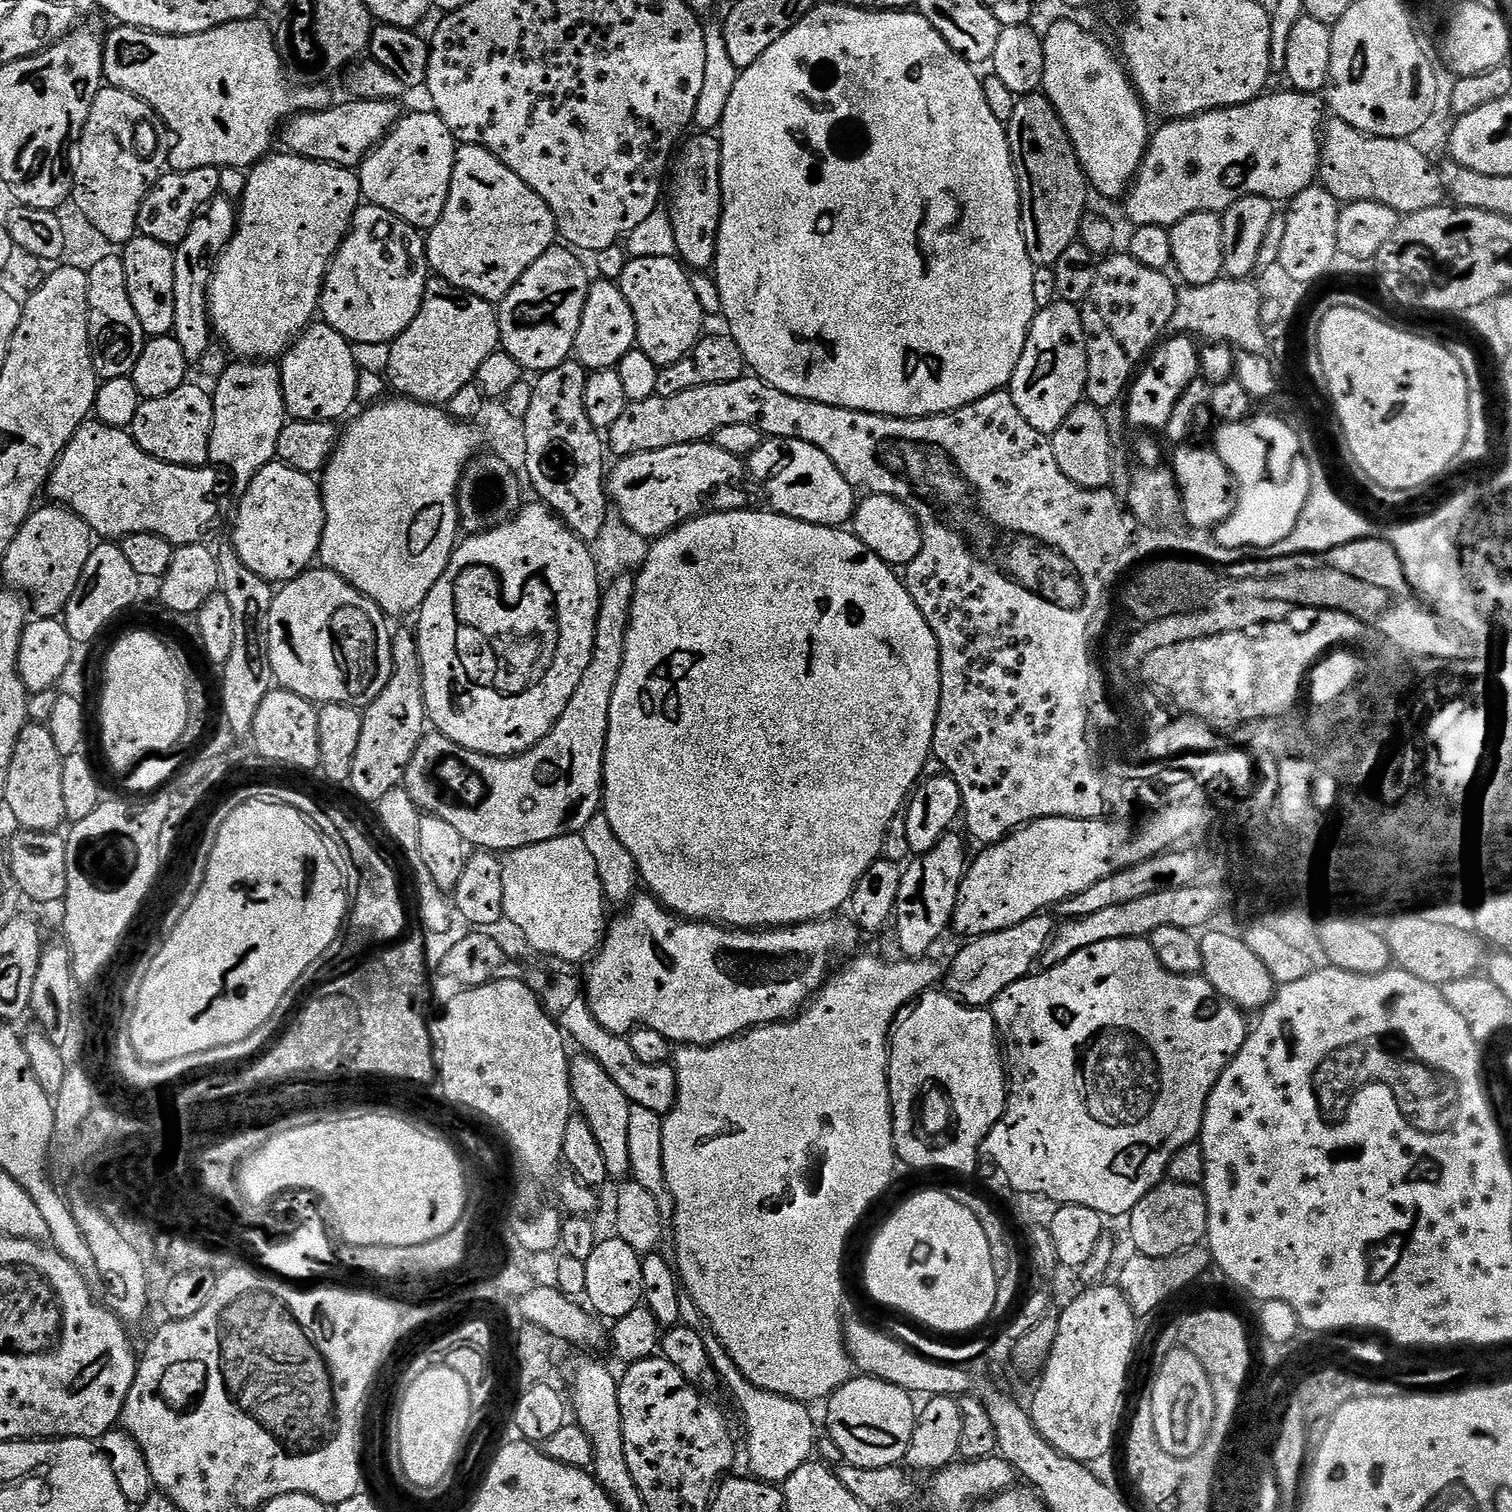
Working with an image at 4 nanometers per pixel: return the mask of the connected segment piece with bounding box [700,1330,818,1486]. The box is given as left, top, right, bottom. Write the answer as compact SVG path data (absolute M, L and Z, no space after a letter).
M704 1330L700 1332L700 1337L706 1346L712 1369L721 1381L724 1379L728 1383L728 1388L740 1407L740 1416L744 1419L745 1430L748 1431L748 1464L752 1467L751 1475L766 1484L783 1485L790 1474L798 1470L798 1466L809 1463L814 1452L818 1431L816 1432L816 1424L808 1413L809 1405L754 1386L744 1379L728 1351L722 1346L718 1334Z

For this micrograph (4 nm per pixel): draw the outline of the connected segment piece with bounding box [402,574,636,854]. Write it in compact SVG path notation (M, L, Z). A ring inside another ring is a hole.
M623 574L615 577L601 591L590 666L586 666L586 674L582 674L578 690L570 694L570 702L566 710L562 710L550 734L546 734L546 738L542 738L533 748L517 756L487 756L466 750L435 730L420 739L418 750L414 750L414 758L410 758L410 766L402 781L402 787L410 794L417 808L427 815L450 822L461 834L465 845L493 854L518 850L522 846L534 846L538 842L550 842L550 838L580 834L583 831L587 822L602 808L604 742L608 739L612 723L612 695L614 686L620 683L626 630L635 589L635 579Z

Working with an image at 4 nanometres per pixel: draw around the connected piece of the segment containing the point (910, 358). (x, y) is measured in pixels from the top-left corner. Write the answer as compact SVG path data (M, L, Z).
M817 3L815 8L802 18L758 62L739 73L734 82L731 100L727 102L722 123L722 162L720 163L720 181L722 182L722 202L724 213L720 219L720 233L716 239L716 259L714 261L714 279L720 291L720 312L728 323L727 335L742 350L745 365L759 379L772 388L782 390L791 396L803 400L822 402L826 406L838 406L846 410L869 412L879 416L893 416L917 420L923 416L945 416L948 412L958 410L967 404L978 402L978 398L986 398L992 392L1007 389L1012 383L1012 376L1016 373L1018 362L1024 353L1028 341L1028 331L1032 329L1032 320L1038 311L1034 302L1034 274L1037 265L1032 263L1030 254L1026 250L1026 238L1022 234L1020 225L1020 184L1016 180L1016 167L1012 161L1012 151L1008 145L1008 130L998 118L994 118L990 105L986 103L986 94L981 77L976 77L977 69L969 64L963 56L959 56L948 45L946 38L926 22L926 18L915 10L905 11L868 11L844 5Z

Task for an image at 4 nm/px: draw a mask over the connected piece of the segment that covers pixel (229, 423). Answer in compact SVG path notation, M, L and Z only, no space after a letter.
M238 360L229 363L225 370L215 381L213 387L214 418L210 438L208 459L211 465L229 472L235 491L242 494L250 482L268 464L277 459L278 434L282 434L286 423L286 409L284 406L284 391L280 385L280 369L272 362L251 362Z

